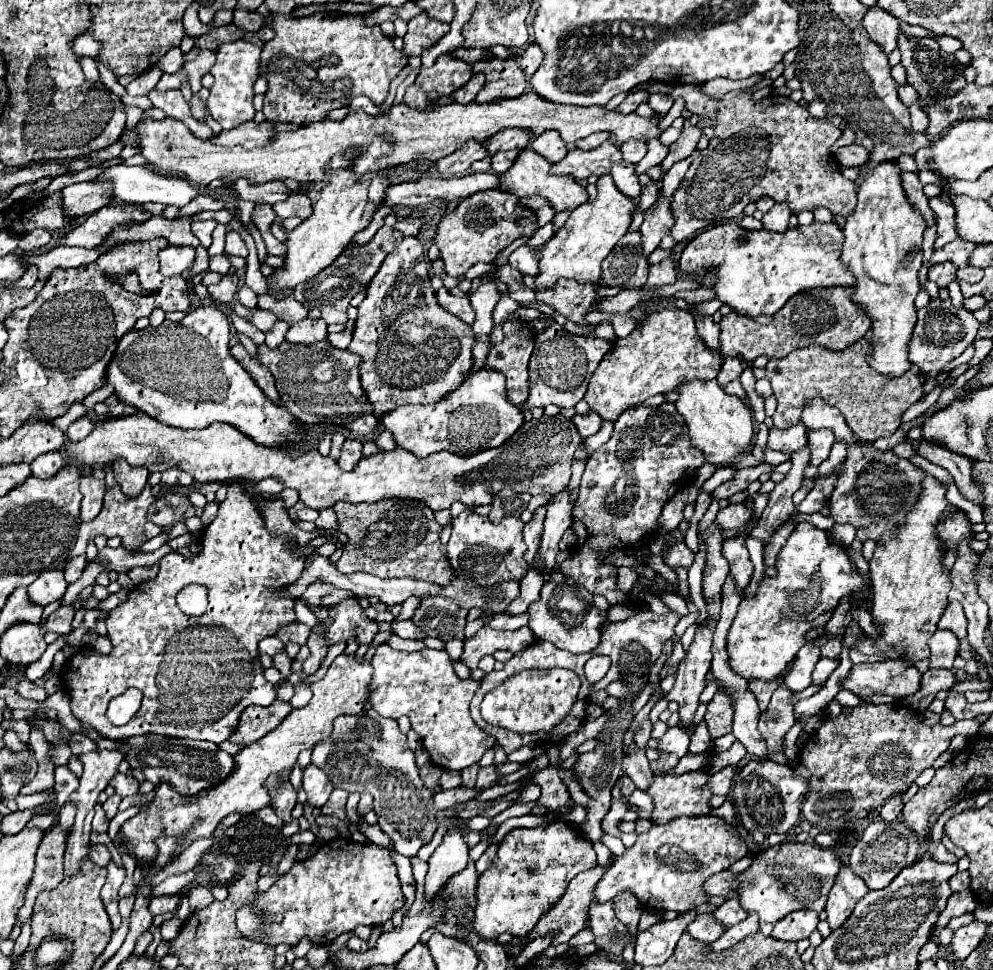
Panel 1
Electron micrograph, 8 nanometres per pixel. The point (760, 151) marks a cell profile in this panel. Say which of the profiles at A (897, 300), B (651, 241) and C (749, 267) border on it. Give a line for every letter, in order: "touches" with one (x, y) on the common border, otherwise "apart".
A: touches (855, 204)
B: touches (672, 215)
C: touches (704, 228)

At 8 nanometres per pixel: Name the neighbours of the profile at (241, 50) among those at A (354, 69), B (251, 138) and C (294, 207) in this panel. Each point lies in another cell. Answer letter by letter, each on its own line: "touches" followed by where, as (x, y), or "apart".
A: touches (259, 60)
B: touches (239, 125)
C: apart

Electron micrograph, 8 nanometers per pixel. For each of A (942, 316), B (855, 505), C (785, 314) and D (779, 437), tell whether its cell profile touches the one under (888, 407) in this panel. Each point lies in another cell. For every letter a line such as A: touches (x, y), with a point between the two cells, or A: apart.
A: touches (917, 367)
B: touches (839, 412)
C: touches (808, 346)
D: touches (786, 428)

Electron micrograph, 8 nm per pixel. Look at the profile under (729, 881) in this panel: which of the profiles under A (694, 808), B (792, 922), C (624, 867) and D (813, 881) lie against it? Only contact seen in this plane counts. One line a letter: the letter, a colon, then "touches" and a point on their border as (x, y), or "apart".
A: apart
B: apart
C: touches (707, 878)
D: touches (737, 886)

